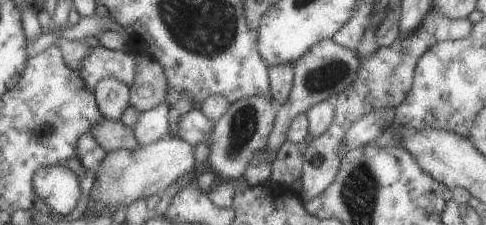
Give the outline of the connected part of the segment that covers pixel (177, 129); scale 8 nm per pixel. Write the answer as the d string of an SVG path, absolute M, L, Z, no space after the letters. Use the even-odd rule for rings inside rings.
M193 109L177 119L177 123L173 125L173 133L195 148L203 141L205 144L209 144L209 133L213 125L214 123L206 119L199 110Z

